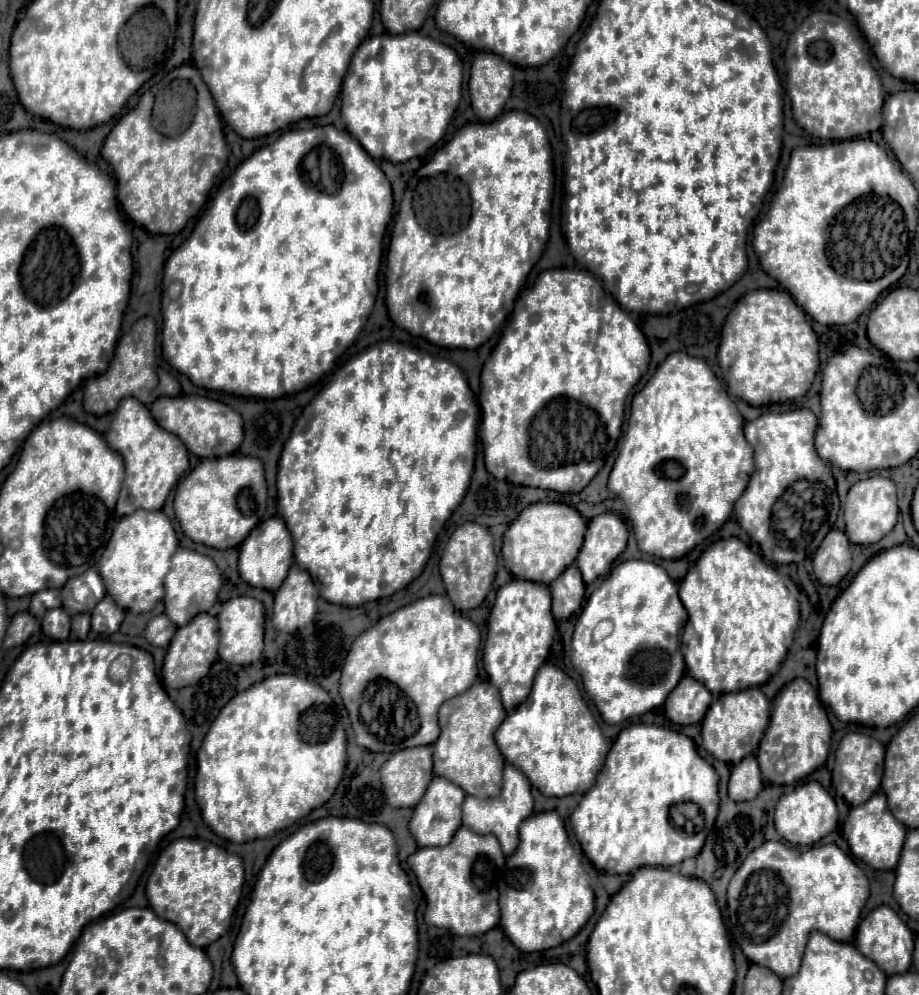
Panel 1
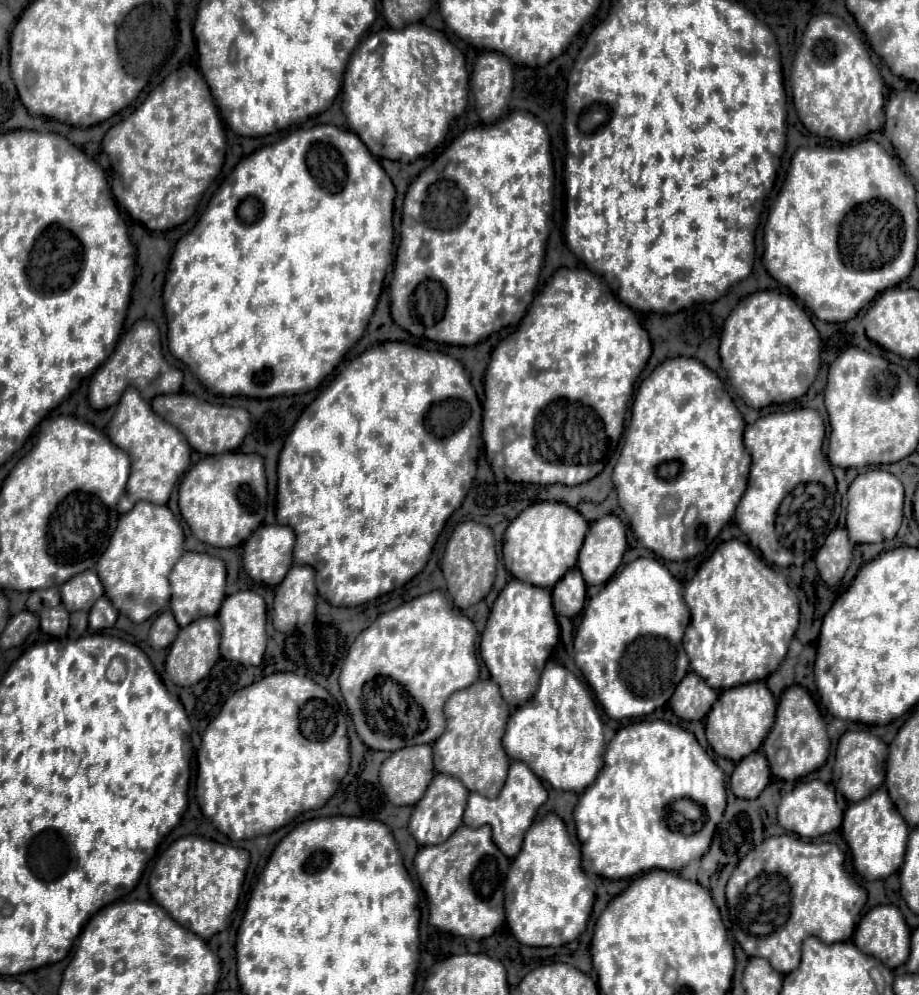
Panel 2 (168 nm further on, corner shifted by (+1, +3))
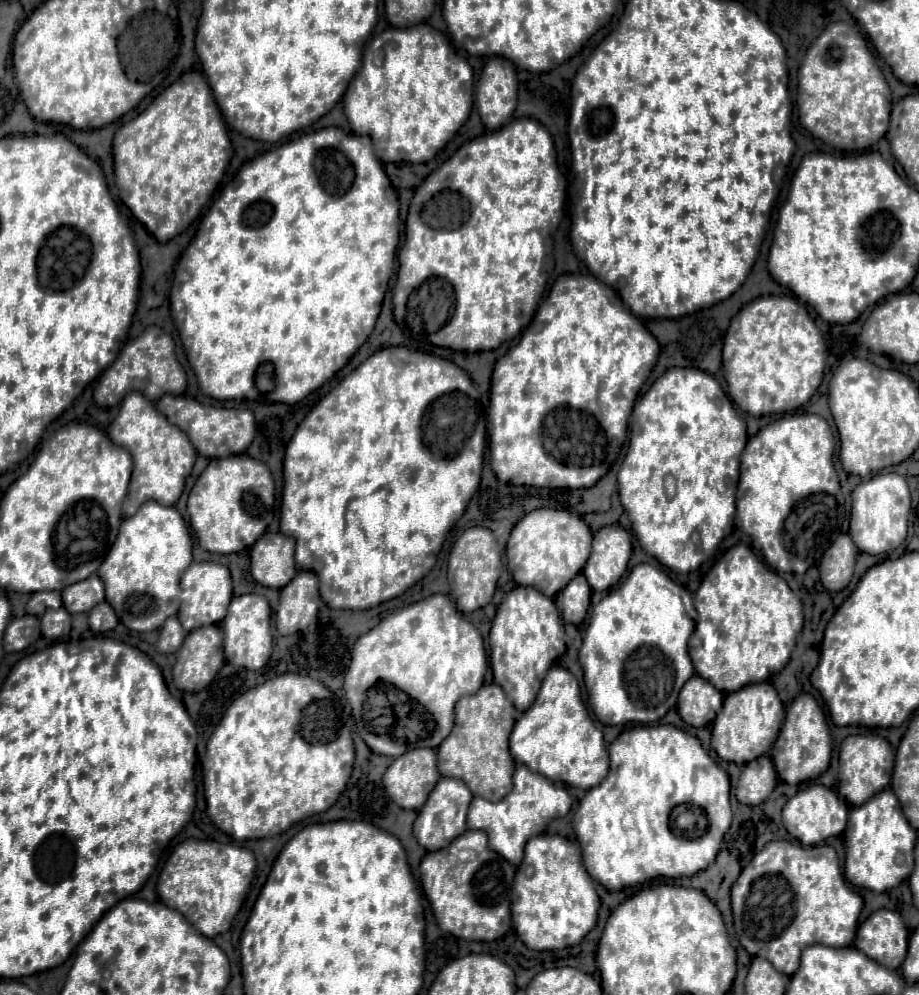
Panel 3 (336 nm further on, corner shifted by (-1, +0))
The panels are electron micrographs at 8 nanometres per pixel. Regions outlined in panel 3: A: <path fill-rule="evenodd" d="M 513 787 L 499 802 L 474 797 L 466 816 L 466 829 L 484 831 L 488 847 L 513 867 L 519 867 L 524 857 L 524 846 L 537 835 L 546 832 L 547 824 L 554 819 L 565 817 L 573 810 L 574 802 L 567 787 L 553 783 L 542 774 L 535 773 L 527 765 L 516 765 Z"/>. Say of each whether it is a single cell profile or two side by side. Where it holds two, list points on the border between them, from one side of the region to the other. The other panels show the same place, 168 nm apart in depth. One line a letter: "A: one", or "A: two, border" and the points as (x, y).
A: one

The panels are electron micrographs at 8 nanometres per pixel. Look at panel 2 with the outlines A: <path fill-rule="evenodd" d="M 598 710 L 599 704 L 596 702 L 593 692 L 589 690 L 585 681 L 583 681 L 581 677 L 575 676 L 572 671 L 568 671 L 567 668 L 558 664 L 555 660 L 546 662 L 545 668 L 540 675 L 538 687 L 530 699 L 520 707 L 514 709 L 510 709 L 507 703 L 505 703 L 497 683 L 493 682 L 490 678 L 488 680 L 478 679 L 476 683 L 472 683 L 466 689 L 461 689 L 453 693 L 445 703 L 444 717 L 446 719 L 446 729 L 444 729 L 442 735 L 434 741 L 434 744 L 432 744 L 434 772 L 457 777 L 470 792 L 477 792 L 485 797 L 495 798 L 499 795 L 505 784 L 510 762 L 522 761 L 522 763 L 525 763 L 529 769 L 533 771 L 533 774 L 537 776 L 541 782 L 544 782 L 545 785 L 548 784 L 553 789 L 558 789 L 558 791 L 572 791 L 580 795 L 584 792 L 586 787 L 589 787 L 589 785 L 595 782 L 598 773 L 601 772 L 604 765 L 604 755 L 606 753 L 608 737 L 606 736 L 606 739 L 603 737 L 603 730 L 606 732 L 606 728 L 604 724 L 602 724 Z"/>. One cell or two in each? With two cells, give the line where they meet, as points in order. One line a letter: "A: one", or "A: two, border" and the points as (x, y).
A: two, border (512, 709), (507, 717), (501, 738), (502, 747), (510, 761)

